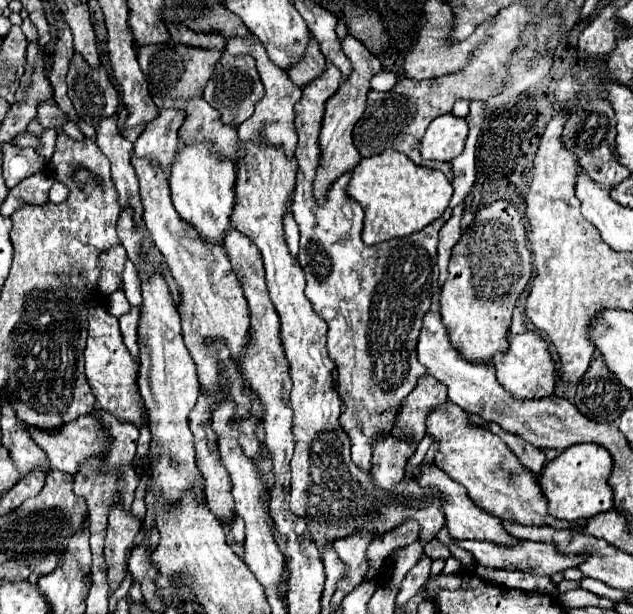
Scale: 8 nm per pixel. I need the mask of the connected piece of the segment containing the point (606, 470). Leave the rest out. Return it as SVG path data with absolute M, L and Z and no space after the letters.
M578 444L560 452L552 462L548 462L536 476L538 486L548 502L548 514L558 520L580 520L592 518L600 512L612 508L612 490L608 486L608 476L612 472L612 458L606 448L598 444Z

